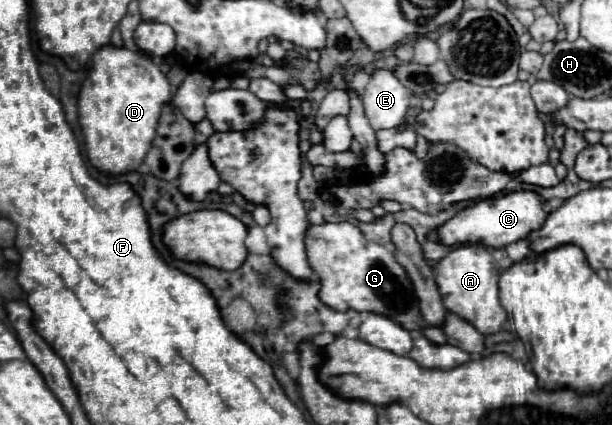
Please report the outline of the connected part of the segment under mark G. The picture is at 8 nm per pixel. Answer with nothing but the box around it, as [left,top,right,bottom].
[305,222,421,332]

